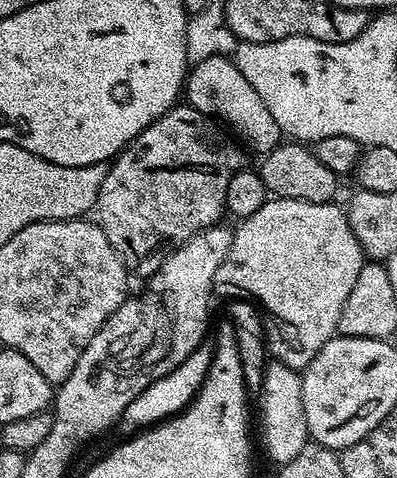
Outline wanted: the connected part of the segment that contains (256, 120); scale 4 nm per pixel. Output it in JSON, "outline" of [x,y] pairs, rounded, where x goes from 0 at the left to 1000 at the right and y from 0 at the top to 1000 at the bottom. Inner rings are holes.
{"outline":[[[537,117],[489,136],[466,169],[466,205],[469,201],[479,224],[552,249],[559,257],[577,257],[584,268],[579,274],[620,312],[670,322],[710,295],[713,282],[688,238],[670,228],[647,188],[620,169],[589,128],[572,117]]]}

